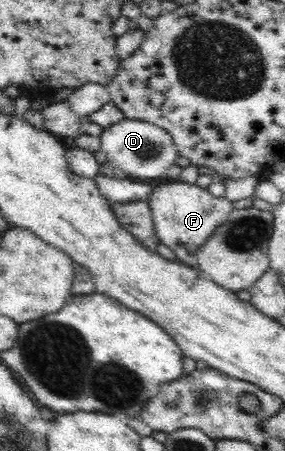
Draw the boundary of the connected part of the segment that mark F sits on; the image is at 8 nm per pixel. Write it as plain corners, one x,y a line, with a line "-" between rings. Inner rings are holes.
174,181
160,185
149,197
153,227
160,244
170,248
181,264
197,266
197,253
216,229
228,221
232,202
225,197
214,197
208,190
196,184

